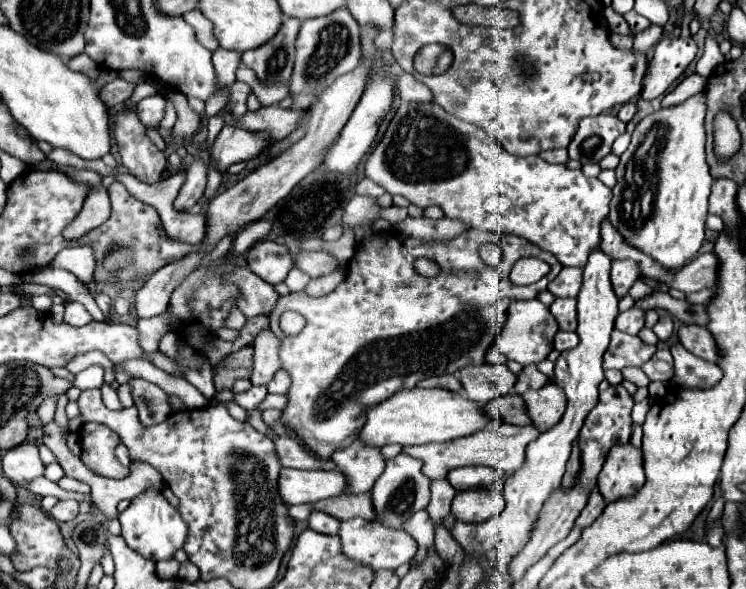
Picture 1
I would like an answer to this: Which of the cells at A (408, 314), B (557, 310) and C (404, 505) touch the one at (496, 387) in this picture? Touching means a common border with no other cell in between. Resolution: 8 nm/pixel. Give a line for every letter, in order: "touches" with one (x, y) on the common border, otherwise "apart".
A: touches (470, 364)
B: apart
C: apart

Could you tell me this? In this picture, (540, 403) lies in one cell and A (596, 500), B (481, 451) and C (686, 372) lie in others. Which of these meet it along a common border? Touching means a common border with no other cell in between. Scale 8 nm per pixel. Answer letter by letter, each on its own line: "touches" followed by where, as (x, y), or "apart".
A: apart
B: touches (536, 427)
C: apart

